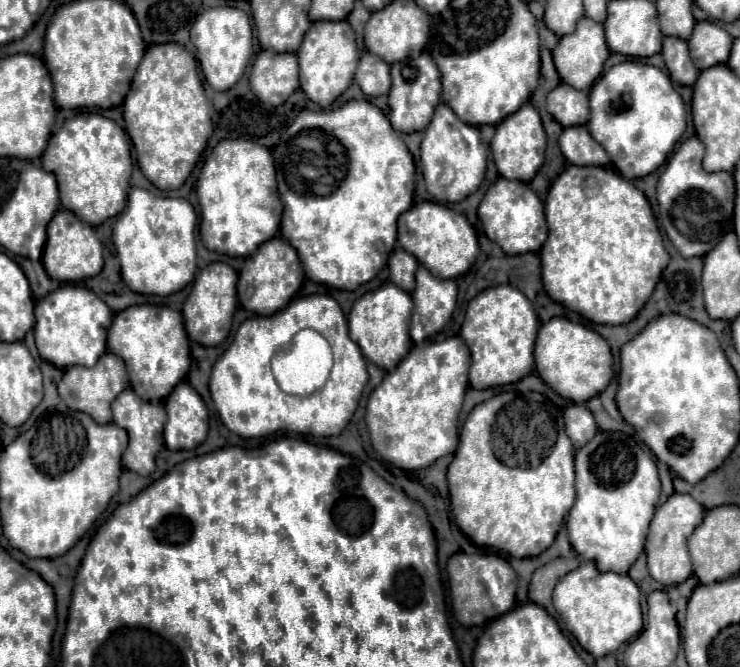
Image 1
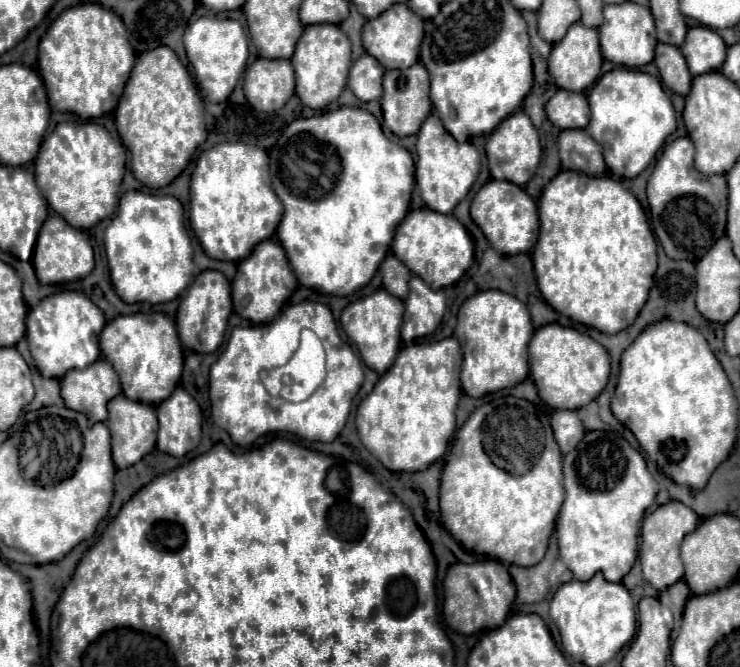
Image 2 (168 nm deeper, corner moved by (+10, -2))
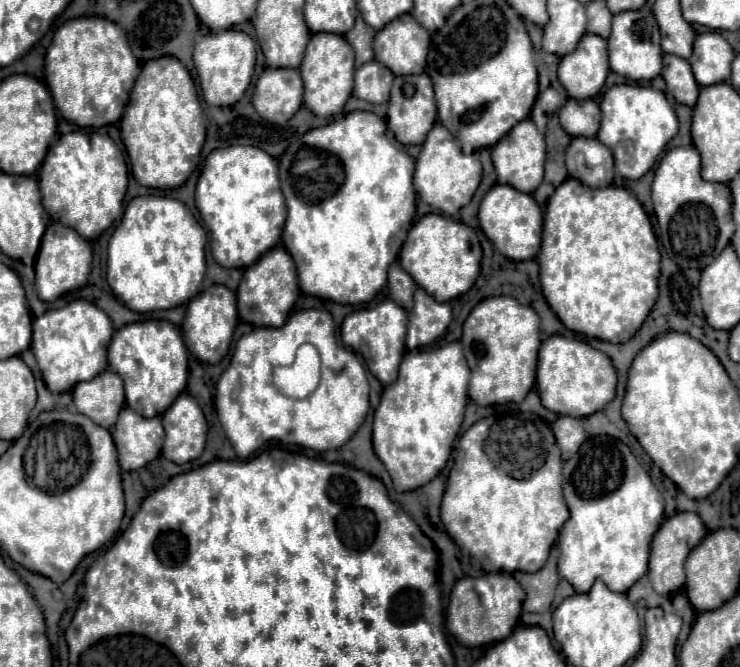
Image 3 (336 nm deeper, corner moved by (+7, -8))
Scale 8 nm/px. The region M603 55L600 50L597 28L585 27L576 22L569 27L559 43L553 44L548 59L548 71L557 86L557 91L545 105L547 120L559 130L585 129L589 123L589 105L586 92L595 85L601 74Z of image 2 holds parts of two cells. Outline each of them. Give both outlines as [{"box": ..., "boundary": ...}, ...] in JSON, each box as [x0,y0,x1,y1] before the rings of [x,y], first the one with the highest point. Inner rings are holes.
[{"box":[548,22,603,93],"boundary":[[[576,22],[569,27],[567,34],[559,43],[553,44],[548,59],[548,71],[557,88],[586,93],[599,79],[602,64],[603,55],[597,28],[585,27],[582,22]]]},{"box":[545,88,589,130],"boundary":[[[557,88],[545,107],[547,120],[559,130],[584,130],[589,123],[589,105],[585,92]]]}]

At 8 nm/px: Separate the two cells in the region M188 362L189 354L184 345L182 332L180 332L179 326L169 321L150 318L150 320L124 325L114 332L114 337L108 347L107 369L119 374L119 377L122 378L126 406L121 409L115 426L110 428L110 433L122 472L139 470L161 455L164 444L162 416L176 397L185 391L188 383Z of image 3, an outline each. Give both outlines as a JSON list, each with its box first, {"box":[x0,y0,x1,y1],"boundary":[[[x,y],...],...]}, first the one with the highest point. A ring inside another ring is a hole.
[{"box":[108,320,188,417],"boundary":[[[150,320],[124,325],[114,332],[108,347],[108,370],[119,374],[124,383],[126,407],[143,414],[143,417],[163,416],[176,397],[185,391],[188,383],[188,349],[184,345],[179,326],[169,321]]]},{"box":[110,406,164,472],"boundary":[[[124,406],[110,433],[122,472],[139,470],[161,455],[164,444],[162,416],[143,417]]]}]

